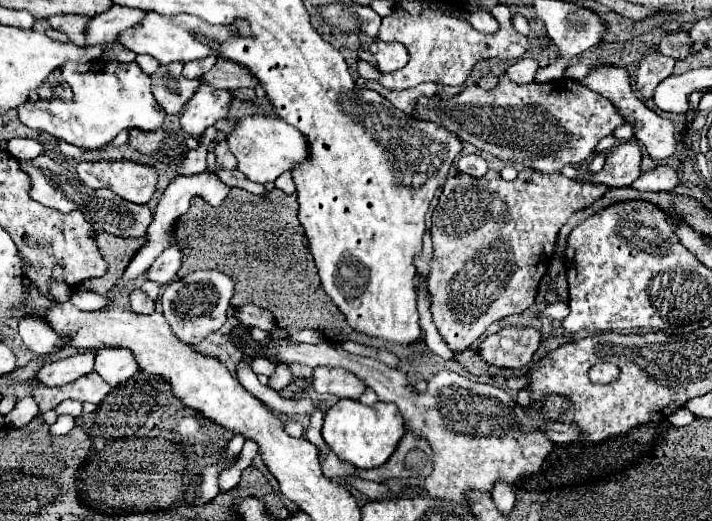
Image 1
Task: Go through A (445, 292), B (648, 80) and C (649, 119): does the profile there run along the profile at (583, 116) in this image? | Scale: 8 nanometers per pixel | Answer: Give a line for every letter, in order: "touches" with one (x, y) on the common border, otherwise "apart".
A: touches (541, 171)
B: apart
C: touches (605, 97)

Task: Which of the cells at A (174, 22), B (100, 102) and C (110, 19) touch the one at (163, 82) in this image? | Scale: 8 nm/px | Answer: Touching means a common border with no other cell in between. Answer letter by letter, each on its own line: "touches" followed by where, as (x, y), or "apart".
A: touches (171, 62)
B: touches (154, 97)
C: apart

